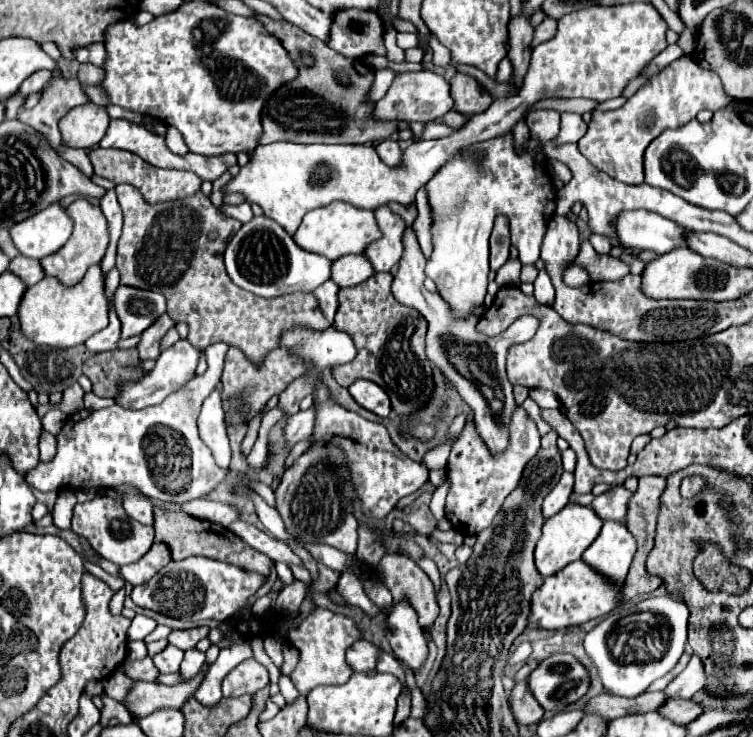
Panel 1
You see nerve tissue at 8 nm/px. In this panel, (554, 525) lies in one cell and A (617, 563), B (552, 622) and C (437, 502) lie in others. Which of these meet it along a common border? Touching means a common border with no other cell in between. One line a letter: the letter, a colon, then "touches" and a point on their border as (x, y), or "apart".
A: touches (592, 541)
B: touches (562, 567)
C: apart

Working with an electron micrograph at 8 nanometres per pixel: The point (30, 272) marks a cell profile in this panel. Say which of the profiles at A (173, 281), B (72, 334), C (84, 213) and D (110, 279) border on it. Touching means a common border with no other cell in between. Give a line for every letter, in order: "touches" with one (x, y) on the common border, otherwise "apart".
A: apart
B: touches (37, 282)
C: touches (42, 268)
D: apart

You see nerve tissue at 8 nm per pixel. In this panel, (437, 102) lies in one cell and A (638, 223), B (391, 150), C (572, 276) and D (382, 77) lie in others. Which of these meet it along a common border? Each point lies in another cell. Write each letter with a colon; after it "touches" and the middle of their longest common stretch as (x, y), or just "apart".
A: apart
B: apart
C: apart
D: touches (387, 88)

